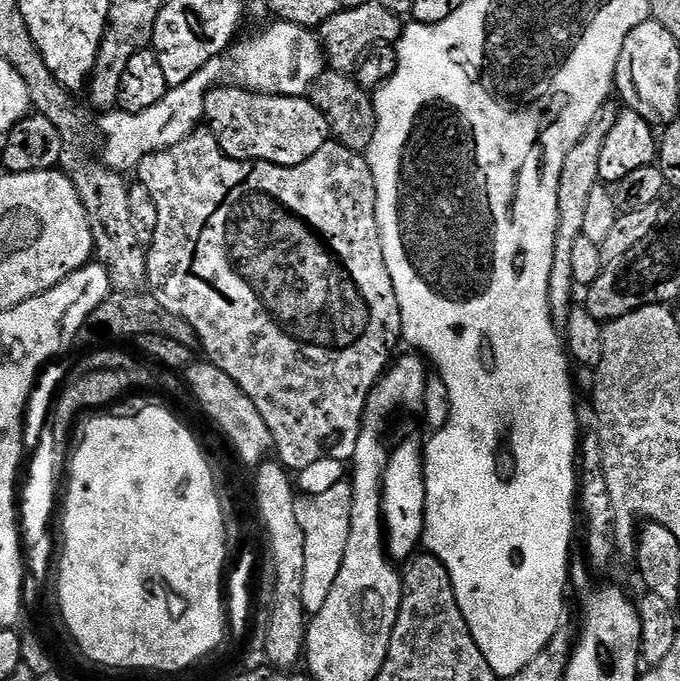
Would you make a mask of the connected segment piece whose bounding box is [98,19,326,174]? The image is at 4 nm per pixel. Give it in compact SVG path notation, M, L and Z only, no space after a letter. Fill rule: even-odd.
M277 19L261 36L248 40L245 44L237 43L227 54L210 58L194 78L190 78L177 88L169 88L168 93L150 110L141 112L122 112L119 110L105 111L98 120L98 132L104 135L104 156L102 162L108 168L121 174L135 173L141 162L150 154L166 150L170 146L178 146L191 132L197 131L204 120L204 93L211 92L213 88L231 81L233 85L247 88L250 92L261 92L267 96L303 96L309 95L310 89L318 77L323 76L326 71L326 57L324 46L320 37L313 29L304 28L294 22L286 22Z

